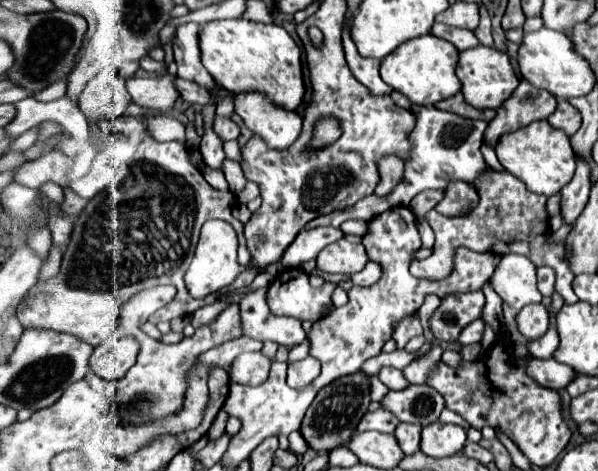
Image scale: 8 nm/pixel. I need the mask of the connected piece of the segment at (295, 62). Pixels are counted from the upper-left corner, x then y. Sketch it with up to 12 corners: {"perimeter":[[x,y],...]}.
{"perimeter":[[208,22],[202,64],[230,92],[304,102],[300,46],[278,24]]}

